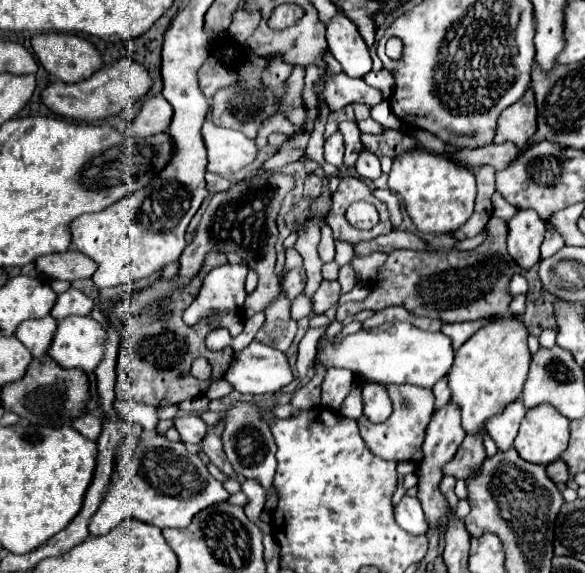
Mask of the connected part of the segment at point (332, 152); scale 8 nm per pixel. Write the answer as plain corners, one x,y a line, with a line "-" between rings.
334,133
330,139
326,139
324,143
324,157
328,163
342,167
344,165
344,143
340,133

